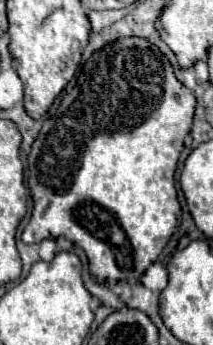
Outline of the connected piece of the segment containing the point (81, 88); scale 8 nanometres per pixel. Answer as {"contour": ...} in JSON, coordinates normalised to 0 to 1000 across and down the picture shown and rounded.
{"contour":[[[610,107],[582,119],[545,119],[526,130],[498,130],[479,148],[441,154],[385,194],[357,246],[329,252],[291,293],[272,322],[207,351],[169,409],[150,414],[141,449],[131,449],[131,542],[150,559],[150,629],[141,646],[122,652],[113,675],[103,675],[103,699],[150,710],[150,704],[188,704],[207,693],[263,693],[263,687],[310,687],[329,693],[357,716],[394,722],[404,745],[413,745],[413,786],[423,803],[488,820],[507,809],[535,814],[592,814],[610,826],[648,820],[657,797],[742,751],[742,739],[761,733],[761,722],[779,716],[779,704],[798,699],[798,687],[817,681],[826,658],[836,658],[836,635],[845,635],[845,588],[836,588],[836,565],[817,548],[817,496],[826,496],[826,472],[836,455],[864,432],[864,403],[892,386],[901,368],[901,339],[911,339],[911,316],[920,316],[920,281],[892,258],[873,258],[808,212],[808,188],[798,177],[742,148],[723,142],[695,119],[648,113],[648,107]]]}

